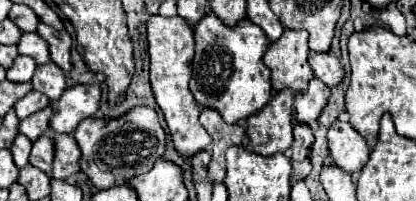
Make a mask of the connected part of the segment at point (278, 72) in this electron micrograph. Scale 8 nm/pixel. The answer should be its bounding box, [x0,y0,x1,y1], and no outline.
[263,29,313,93]

